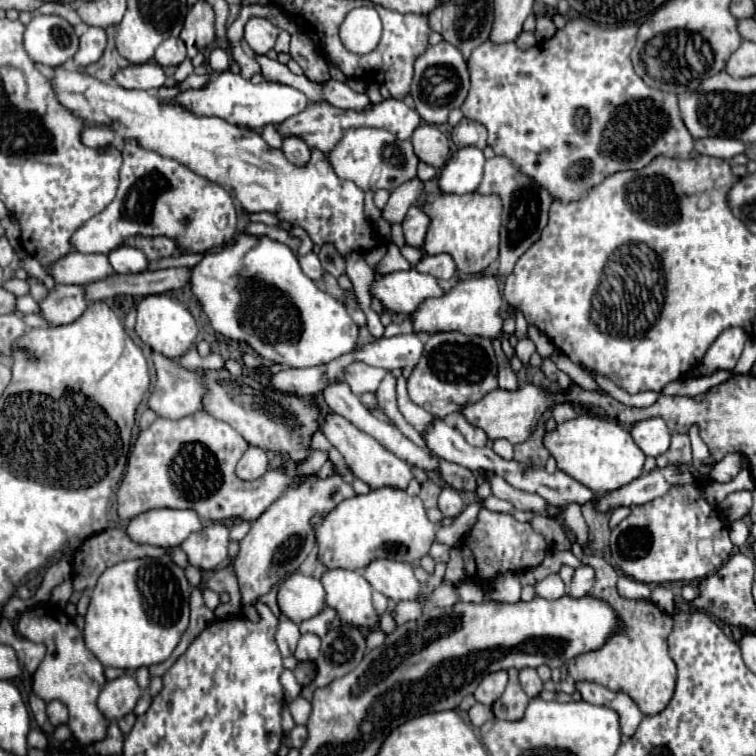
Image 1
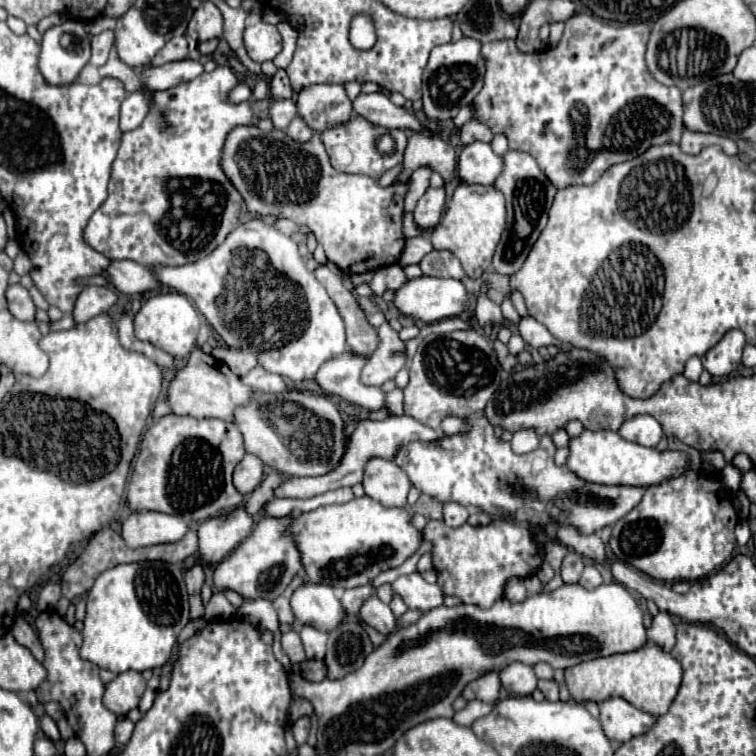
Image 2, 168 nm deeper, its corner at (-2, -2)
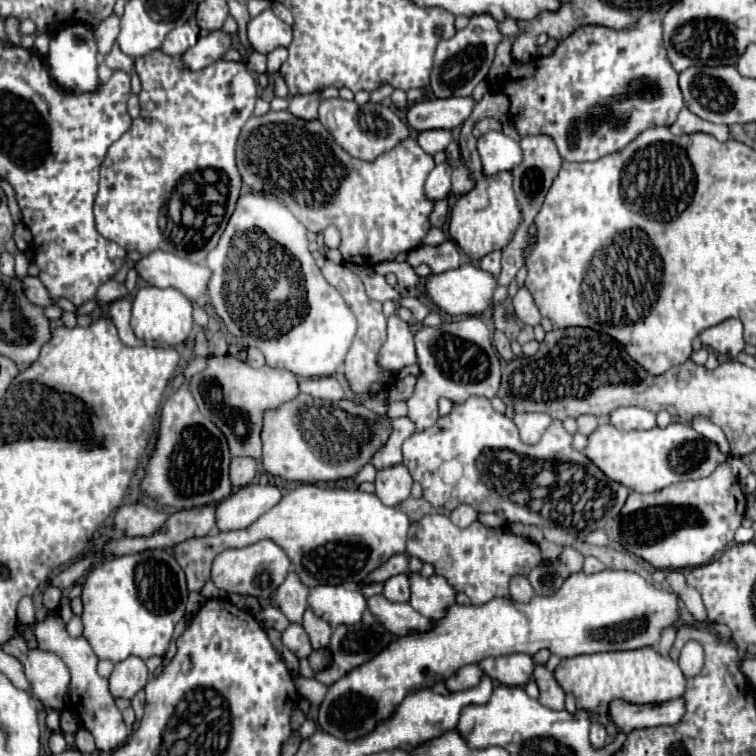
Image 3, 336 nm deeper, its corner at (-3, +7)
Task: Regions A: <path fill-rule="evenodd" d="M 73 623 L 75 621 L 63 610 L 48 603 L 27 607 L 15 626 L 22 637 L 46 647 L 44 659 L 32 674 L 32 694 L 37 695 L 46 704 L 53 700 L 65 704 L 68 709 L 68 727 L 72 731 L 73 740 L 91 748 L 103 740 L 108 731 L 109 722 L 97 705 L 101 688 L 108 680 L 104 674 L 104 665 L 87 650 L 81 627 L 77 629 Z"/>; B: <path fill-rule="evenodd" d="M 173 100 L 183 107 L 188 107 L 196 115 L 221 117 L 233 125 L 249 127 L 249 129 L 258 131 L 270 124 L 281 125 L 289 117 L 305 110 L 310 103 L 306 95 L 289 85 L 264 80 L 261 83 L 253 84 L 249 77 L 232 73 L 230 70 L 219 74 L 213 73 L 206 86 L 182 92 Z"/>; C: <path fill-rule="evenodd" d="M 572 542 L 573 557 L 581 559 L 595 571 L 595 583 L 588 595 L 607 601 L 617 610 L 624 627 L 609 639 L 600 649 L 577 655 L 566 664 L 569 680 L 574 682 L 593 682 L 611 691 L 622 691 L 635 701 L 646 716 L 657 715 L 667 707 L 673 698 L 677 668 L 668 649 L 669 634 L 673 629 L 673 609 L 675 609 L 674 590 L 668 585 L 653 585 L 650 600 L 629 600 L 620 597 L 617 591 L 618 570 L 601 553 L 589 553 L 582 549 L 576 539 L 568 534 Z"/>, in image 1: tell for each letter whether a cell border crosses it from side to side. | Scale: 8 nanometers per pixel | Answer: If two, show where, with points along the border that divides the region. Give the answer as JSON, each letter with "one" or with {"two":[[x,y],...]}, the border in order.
{"A":"one","B":"one","C":{"two":[[649,600],[660,608],[671,616]]}}

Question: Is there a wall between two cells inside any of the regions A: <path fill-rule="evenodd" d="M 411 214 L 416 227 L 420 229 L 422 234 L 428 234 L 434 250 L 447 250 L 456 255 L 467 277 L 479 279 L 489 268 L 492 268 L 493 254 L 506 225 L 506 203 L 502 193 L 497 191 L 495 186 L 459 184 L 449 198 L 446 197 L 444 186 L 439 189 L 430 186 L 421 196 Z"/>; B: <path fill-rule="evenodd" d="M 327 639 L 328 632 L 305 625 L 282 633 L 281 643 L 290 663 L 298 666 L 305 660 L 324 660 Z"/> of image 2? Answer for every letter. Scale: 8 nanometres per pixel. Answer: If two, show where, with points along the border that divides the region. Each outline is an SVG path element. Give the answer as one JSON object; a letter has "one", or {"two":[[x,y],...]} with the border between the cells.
{"A":{"two":[[447,198],[441,216],[429,234]]},"B":{"two":[[298,629],[297,632],[307,659]]}}

